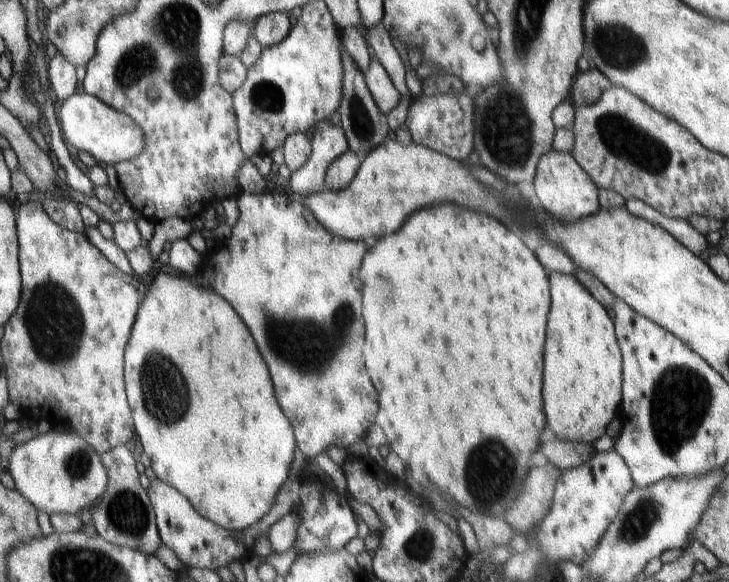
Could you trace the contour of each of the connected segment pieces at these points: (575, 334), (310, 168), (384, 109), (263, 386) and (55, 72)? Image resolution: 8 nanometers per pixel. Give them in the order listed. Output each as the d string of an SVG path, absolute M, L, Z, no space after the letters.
M547 273L551 306L544 343L544 414L546 424L556 438L593 444L607 432L608 423L619 416L622 402L622 353L616 340L614 324L600 302L578 282L573 274Z
M327 123L312 130L308 162L291 173L290 186L298 197L318 192L324 185L328 166L349 151L342 127Z
M377 58L370 59L370 66L364 78L378 110L388 116L398 106L401 94L394 88L390 77Z
M159 273L156 275L152 285L148 288L144 300L138 306L138 314L134 320L132 328L132 336L128 340L125 350L125 360L123 366L123 377L125 382L125 391L127 401L133 416L133 425L135 433L140 438L140 444L143 446L144 452L149 456L152 470L155 475L165 483L170 484L188 499L192 504L192 508L226 530L244 530L252 524L256 524L260 518L264 518L264 514L270 510L270 506L274 504L274 498L280 490L280 486L288 480L290 465L292 464L294 448L296 448L295 434L291 422L282 414L274 392L272 392L272 382L268 376L268 368L262 362L258 348L248 332L248 328L244 326L244 322L234 314L234 310L222 300L218 298L214 292L210 290L202 290L198 282L193 278L186 276L172 276L168 273Z
M56 52L53 58L47 60L46 67L53 98L63 101L70 98L76 92L76 84L78 84L74 64L70 64L60 52Z

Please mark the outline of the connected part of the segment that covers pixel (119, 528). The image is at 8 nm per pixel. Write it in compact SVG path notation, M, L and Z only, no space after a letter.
M125 445L116 446L114 450L101 454L100 460L108 474L108 486L103 498L91 508L92 525L96 528L97 535L106 542L156 555L162 542L147 490L140 485L140 474L136 470L131 448Z

